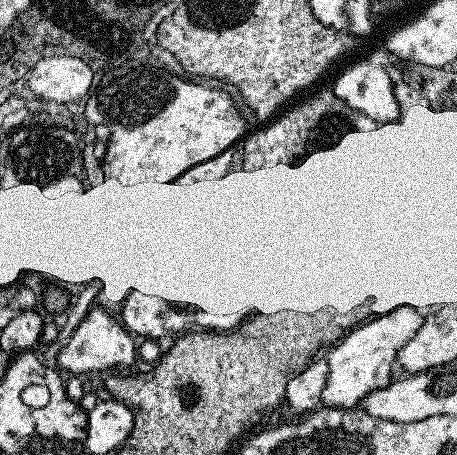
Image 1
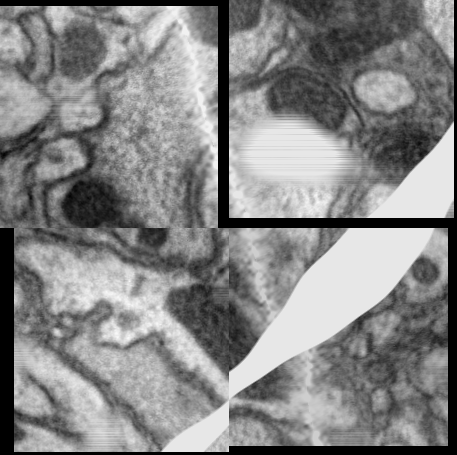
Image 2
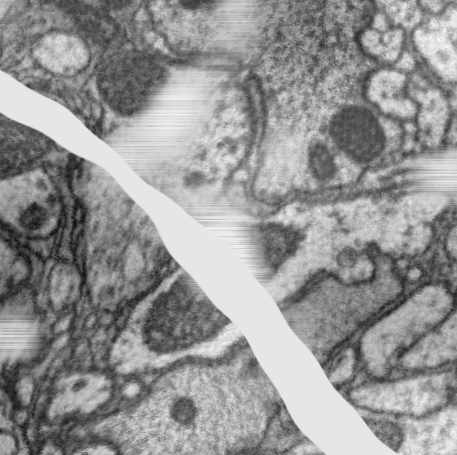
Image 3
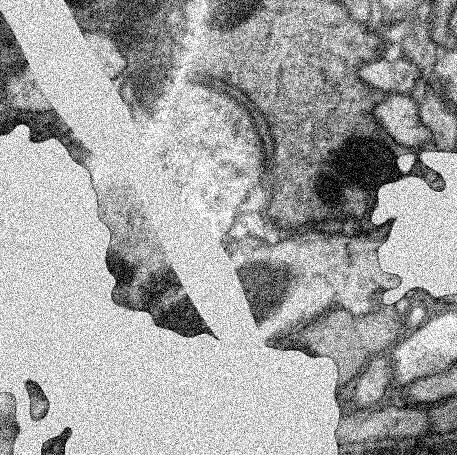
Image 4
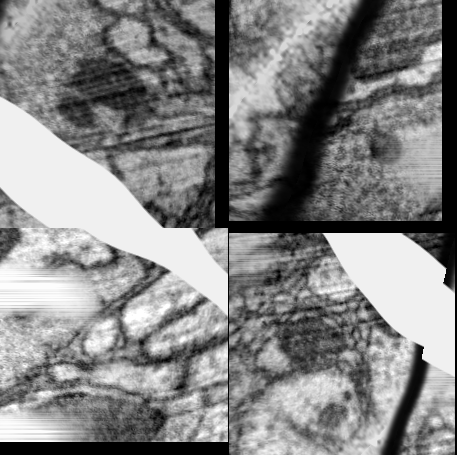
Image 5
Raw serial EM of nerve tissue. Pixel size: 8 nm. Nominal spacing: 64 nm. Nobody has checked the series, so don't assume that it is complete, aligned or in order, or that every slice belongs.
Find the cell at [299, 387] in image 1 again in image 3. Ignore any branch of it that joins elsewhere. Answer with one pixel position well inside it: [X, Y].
[343, 365]

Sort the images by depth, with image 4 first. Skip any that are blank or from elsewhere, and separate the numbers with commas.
4, 5, 3, 2, 1

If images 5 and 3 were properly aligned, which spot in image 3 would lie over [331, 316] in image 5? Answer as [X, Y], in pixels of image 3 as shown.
[57, 88]

